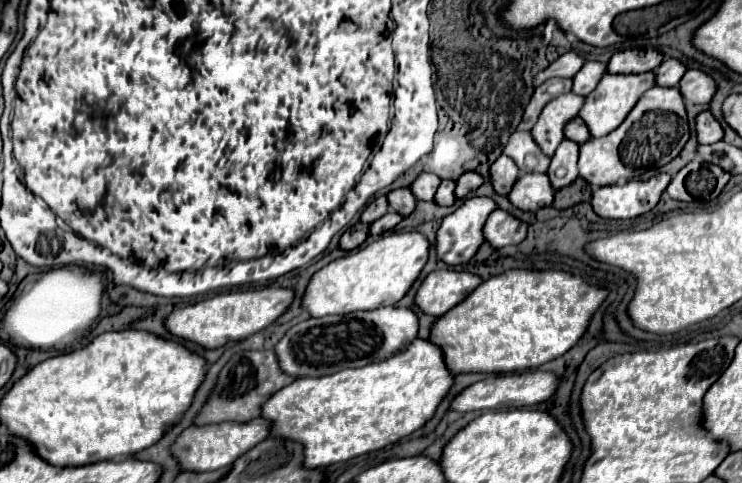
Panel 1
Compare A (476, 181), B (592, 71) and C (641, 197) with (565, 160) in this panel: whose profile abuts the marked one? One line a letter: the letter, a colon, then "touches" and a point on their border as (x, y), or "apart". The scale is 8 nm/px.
A: apart
B: apart
C: apart

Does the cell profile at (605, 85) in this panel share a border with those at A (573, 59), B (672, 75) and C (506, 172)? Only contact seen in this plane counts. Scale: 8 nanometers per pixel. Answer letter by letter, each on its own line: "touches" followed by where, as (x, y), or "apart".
A: apart
B: touches (654, 78)
C: apart

